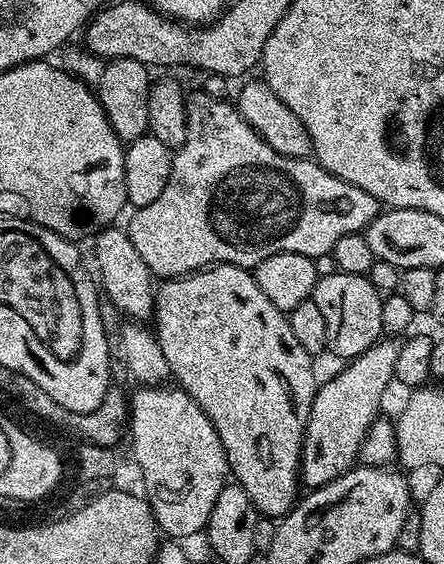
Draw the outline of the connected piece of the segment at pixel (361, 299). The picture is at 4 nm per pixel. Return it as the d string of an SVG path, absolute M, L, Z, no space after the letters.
M332 271L318 276L313 288L312 301L319 311L323 311L323 319L327 323L327 350L337 357L352 359L363 355L371 346L382 340L383 334L383 300L377 294L375 286L369 282L368 276L360 277L350 273Z

